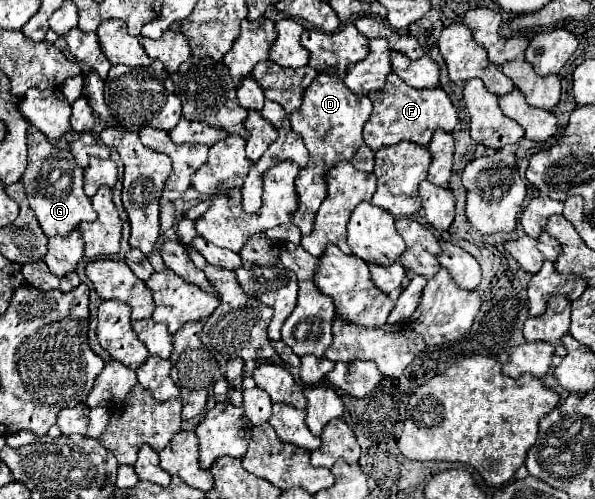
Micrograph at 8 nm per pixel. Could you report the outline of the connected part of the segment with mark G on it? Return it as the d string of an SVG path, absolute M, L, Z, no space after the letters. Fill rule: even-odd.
M29 122L27 130L27 146L29 146L29 164L23 174L25 192L29 198L29 206L33 208L45 236L67 236L71 230L77 228L79 222L95 220L97 212L91 206L91 198L83 192L83 168L75 164L75 158L69 150L59 150L47 142L47 138ZM61 168L63 176L57 182L49 182L51 170Z

